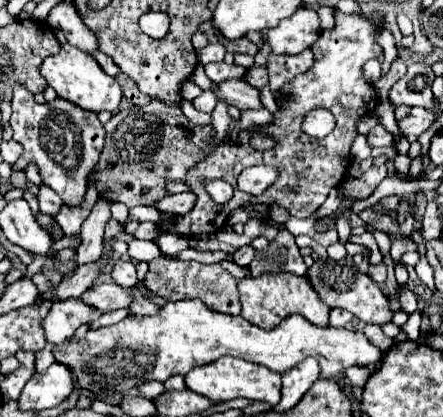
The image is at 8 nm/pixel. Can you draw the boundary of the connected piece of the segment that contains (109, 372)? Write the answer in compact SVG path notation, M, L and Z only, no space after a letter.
M202 300L168 302L154 316L130 314L118 324L88 330L84 338L72 336L66 344L54 346L56 362L68 366L78 386L98 398L120 398L144 382L166 382L174 374L184 376L192 368L210 364L210 360L226 354L262 364L280 374L312 356L320 362L322 378L336 378L354 364L378 364L378 348L362 332L332 326L320 328L302 316L288 316L266 332L242 316L214 312Z

